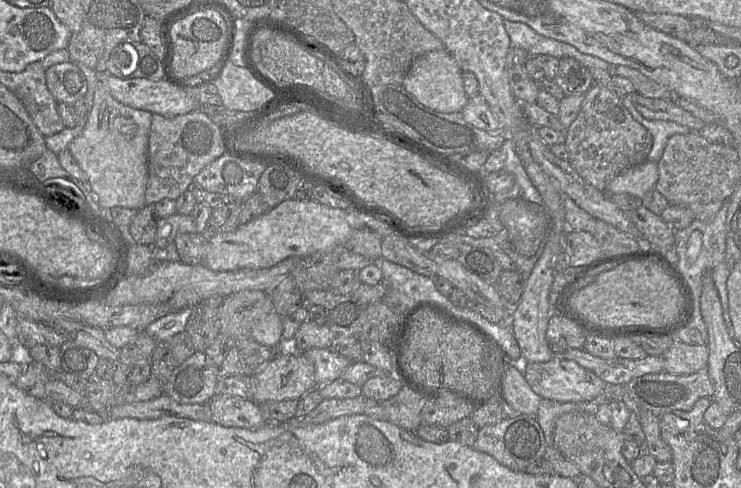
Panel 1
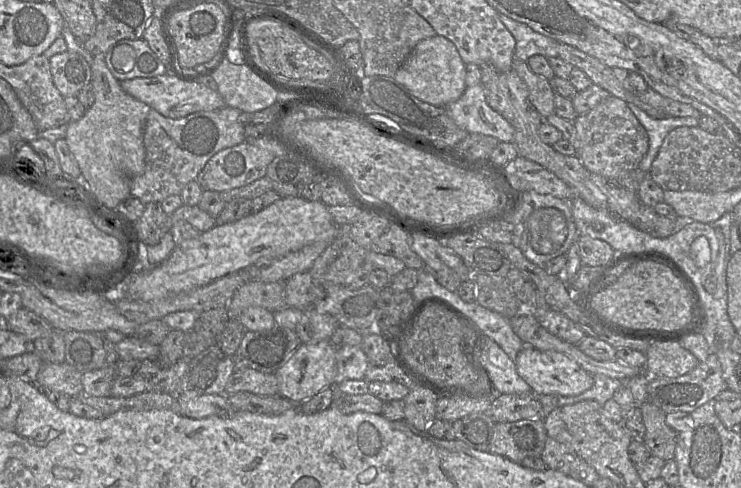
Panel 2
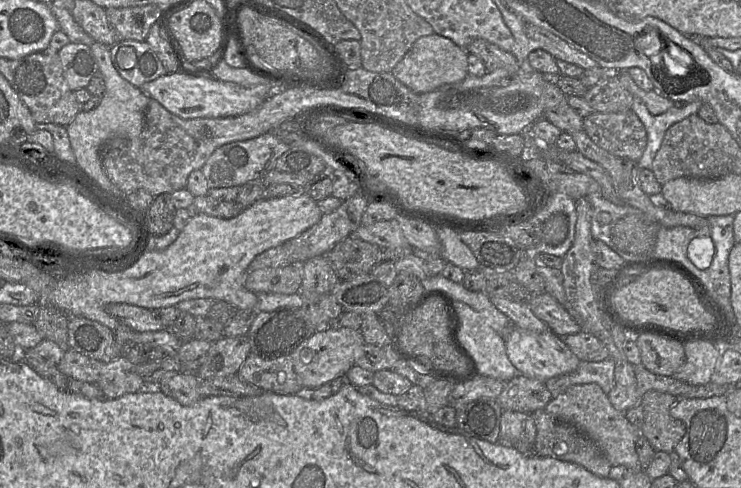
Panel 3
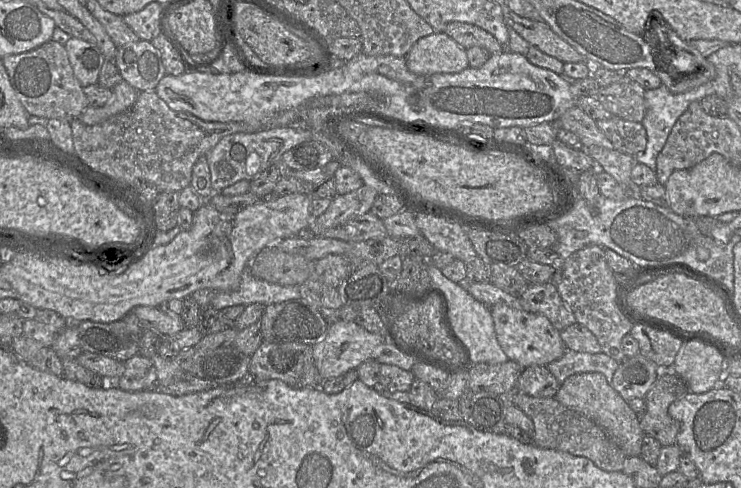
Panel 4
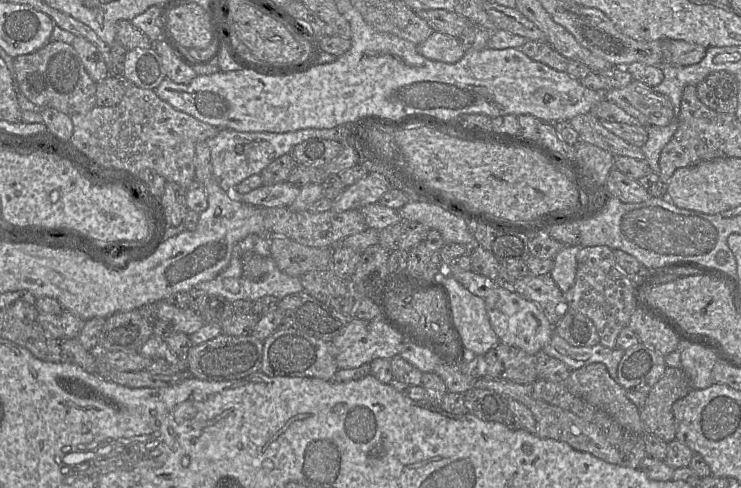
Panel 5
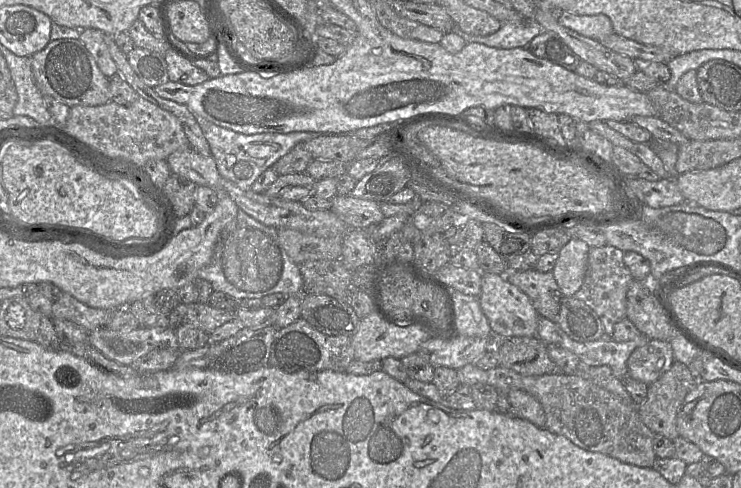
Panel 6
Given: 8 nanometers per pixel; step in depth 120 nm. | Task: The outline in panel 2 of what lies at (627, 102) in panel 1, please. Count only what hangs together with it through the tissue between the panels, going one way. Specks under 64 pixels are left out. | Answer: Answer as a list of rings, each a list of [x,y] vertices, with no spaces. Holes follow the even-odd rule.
[[[627,103],[629,109],[646,129],[649,136],[649,149],[645,157],[639,164],[639,169],[643,172],[649,172],[659,149],[667,134],[675,128],[681,126],[699,126],[699,119],[694,117],[673,117],[668,116],[663,119],[656,119],[649,116],[642,109],[633,103]]]

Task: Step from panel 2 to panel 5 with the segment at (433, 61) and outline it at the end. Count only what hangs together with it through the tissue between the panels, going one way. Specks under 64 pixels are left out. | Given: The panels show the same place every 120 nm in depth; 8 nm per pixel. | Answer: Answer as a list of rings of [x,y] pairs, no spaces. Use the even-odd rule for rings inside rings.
[[[437,31],[417,47],[425,58],[445,63],[456,63],[465,54],[459,38]]]

